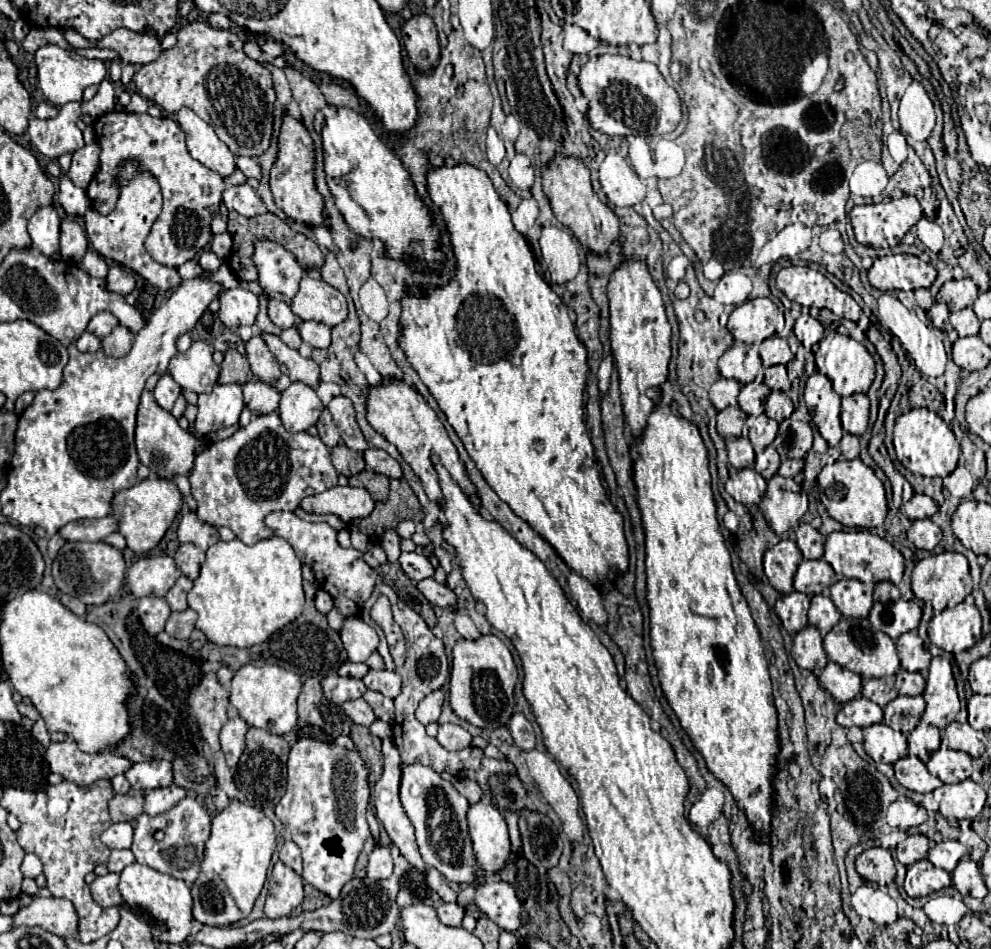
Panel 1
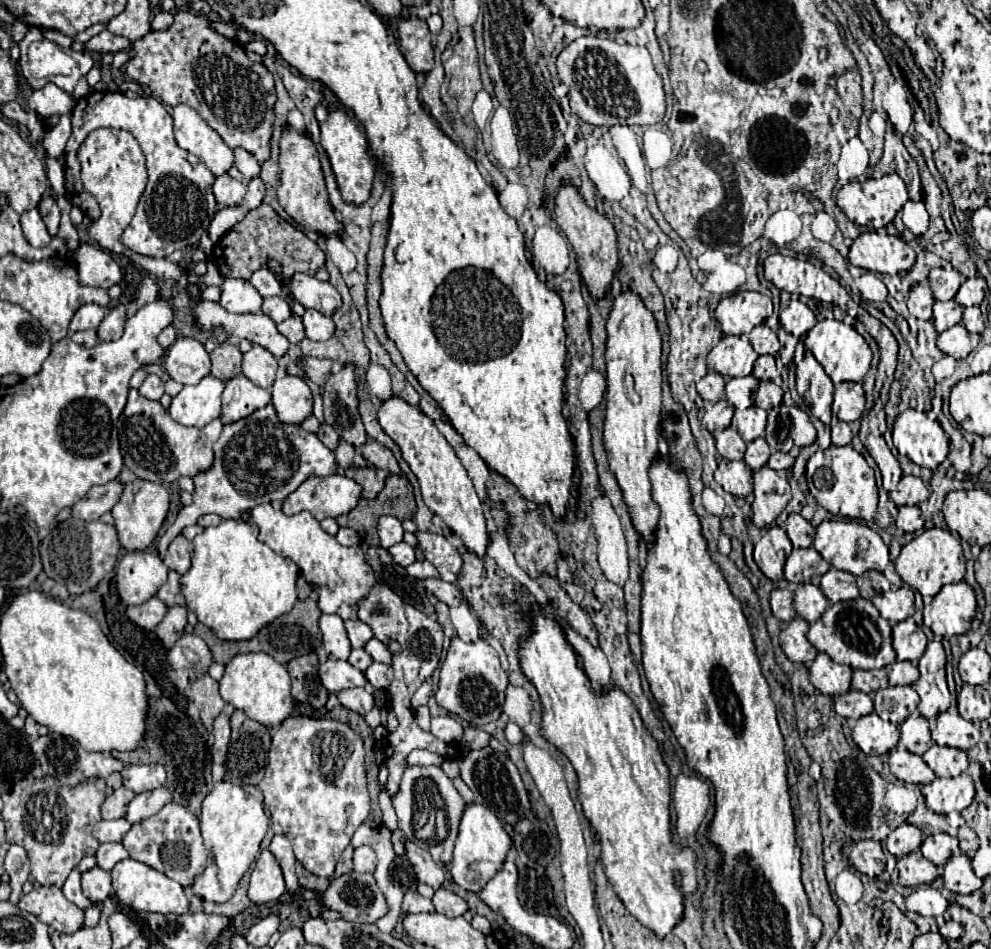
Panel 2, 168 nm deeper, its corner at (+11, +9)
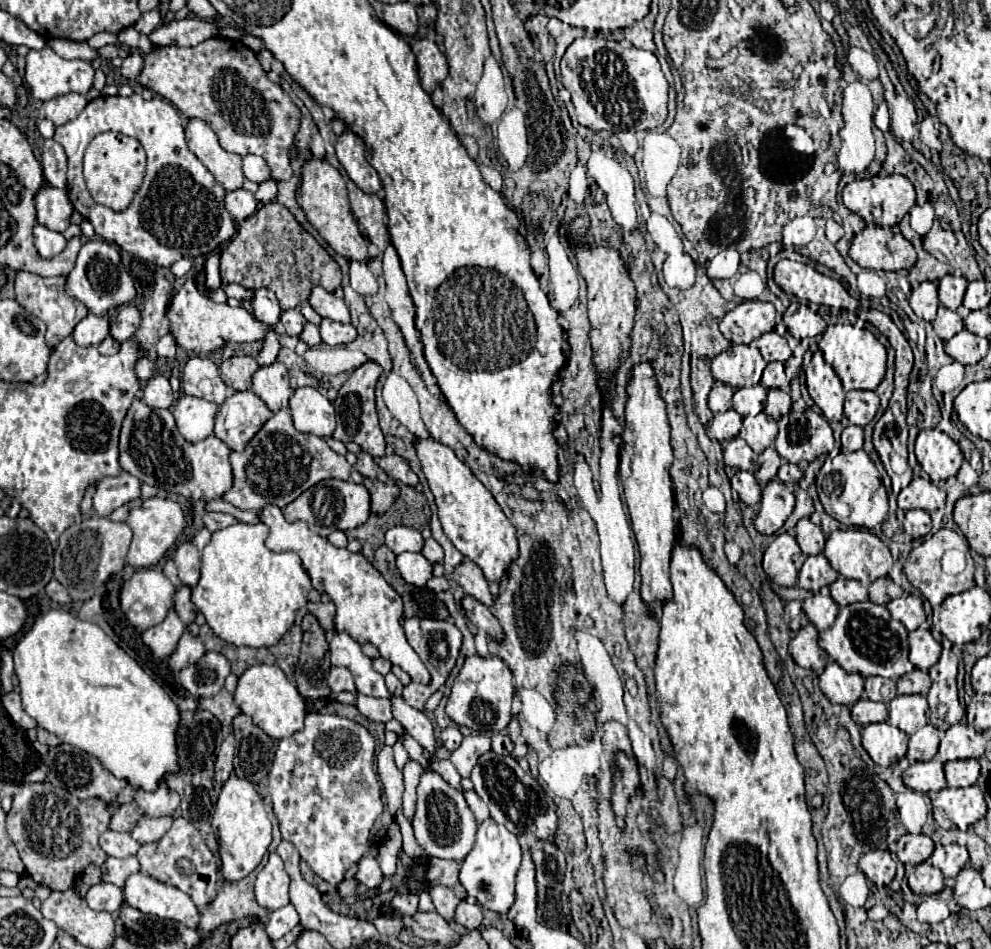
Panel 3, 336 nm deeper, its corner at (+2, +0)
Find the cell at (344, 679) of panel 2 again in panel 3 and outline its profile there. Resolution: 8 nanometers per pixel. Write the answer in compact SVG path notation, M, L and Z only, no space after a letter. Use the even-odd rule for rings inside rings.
M332 666L330 668L330 674L328 674L328 686L334 694L338 692L344 692L344 690L350 690L350 692L356 692L356 686L354 686L354 678L350 674L348 668L338 668L338 666Z

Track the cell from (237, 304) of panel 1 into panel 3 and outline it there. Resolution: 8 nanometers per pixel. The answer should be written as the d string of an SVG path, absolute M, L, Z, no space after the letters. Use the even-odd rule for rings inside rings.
M258 288L258 290L254 292L254 302L252 302L252 306L254 306L254 316L256 316L260 322L264 322L264 324L268 324L268 326L272 326L272 328L278 324L280 314L282 314L282 308L280 308L278 298L274 296L274 292L270 292L270 290L266 290L266 288Z

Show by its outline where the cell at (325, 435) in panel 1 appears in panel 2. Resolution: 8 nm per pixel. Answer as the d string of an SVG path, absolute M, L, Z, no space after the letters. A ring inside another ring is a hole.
M321 423L319 431L317 431L317 437L319 437L319 441L321 441L325 447L329 447L329 449L337 447L337 443L339 443L339 435L335 433L335 429L333 429L329 423Z

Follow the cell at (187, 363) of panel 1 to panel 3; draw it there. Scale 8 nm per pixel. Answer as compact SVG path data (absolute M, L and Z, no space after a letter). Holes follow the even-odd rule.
M190 358L182 370L182 392L204 398L214 404L226 400L226 384L220 378L218 366L210 358Z

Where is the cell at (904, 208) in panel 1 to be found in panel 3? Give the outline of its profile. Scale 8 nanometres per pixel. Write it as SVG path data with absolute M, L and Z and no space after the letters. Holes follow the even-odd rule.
M888 174L888 176L872 176L872 178L858 178L844 186L842 190L844 206L858 216L864 218L866 224L878 224L882 228L896 226L904 214L916 204L916 192L912 182L902 174Z

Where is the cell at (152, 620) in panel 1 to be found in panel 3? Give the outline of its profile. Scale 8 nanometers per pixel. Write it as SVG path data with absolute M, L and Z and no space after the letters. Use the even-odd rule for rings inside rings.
M170 610L162 624L148 628L142 634L142 642L154 652L156 658L166 660L176 650L176 644L182 634L184 634L184 622L176 616L174 610Z

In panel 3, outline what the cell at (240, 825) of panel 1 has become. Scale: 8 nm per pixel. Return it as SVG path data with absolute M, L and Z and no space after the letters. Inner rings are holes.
M232 774L228 778L228 782L222 786L222 792L216 802L212 830L216 832L216 838L220 844L222 876L226 880L230 880L230 882L240 880L240 878L248 876L260 864L260 860L264 858L264 854L272 842L272 824L266 816L264 802L252 782L238 778L236 774Z

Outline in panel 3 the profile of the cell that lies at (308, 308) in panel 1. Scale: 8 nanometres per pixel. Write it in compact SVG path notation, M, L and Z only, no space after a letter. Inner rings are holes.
M314 288L308 302L322 318L330 318L330 320L338 320L338 322L350 322L350 312L348 312L348 306L344 304L344 300L336 298L334 294L326 292L324 288Z

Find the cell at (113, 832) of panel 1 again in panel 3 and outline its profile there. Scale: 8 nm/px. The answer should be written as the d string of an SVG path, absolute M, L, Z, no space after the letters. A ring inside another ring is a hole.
M106 830L100 836L100 846L108 856L114 856L114 858L134 856L140 848L140 844L128 832L114 832L114 830Z

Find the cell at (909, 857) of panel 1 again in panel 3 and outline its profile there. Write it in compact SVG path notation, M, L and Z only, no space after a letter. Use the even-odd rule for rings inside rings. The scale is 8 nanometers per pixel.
M906 834L898 840L898 850L896 850L896 856L902 864L920 864L924 860L930 858L934 850L934 842L926 836L926 834Z

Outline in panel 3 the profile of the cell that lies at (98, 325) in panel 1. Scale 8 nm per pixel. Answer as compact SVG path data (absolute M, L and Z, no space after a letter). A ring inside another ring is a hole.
M88 314L84 320L80 320L72 332L72 338L78 346L96 346L108 336L108 318L106 316L94 316Z

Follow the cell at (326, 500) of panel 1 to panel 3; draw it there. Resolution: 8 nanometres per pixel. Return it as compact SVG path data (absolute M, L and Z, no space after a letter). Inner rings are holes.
M322 480L316 486L302 492L296 500L292 500L284 510L288 522L302 520L308 528L318 536L328 536L332 530L350 530L364 524L370 516L370 494L362 484L354 484L352 480Z

